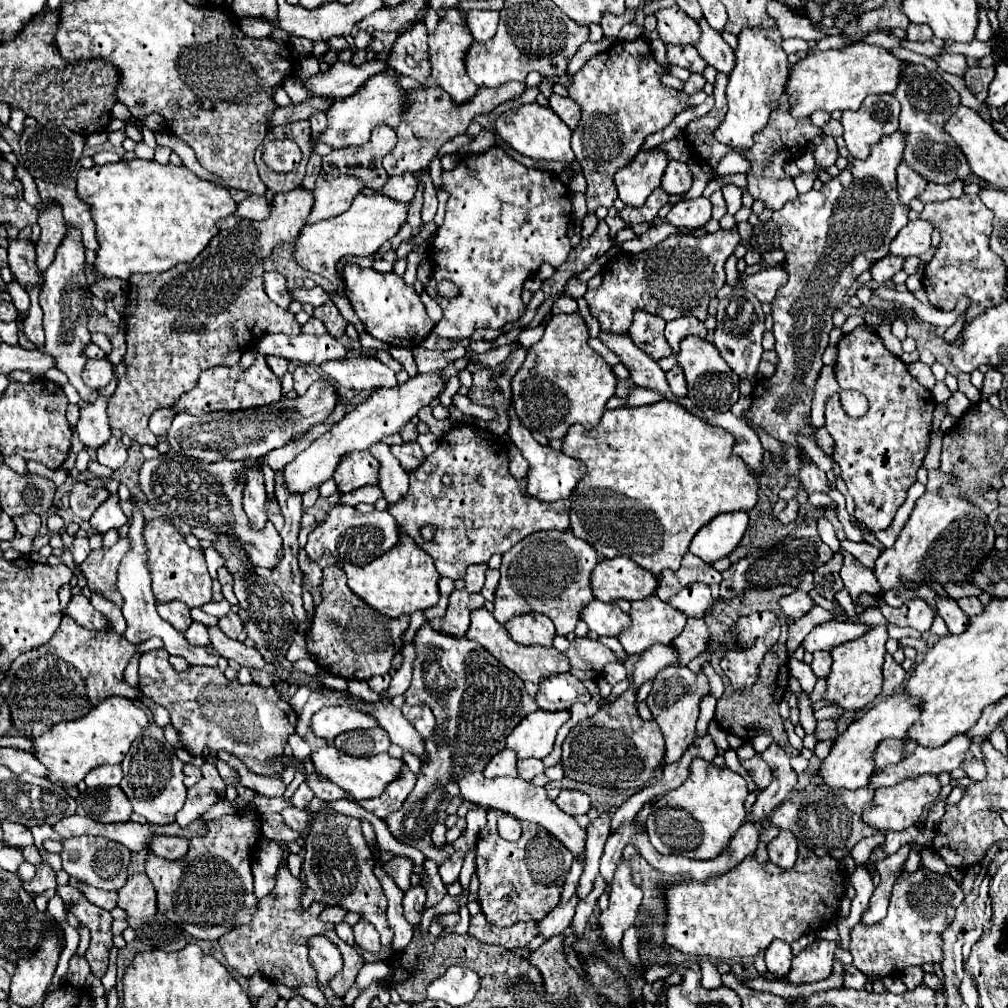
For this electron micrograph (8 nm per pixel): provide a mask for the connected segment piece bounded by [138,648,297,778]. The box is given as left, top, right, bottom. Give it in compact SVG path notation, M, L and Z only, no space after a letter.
M165 648L145 652L139 659L139 690L171 714L171 724L181 734L189 754L199 756L205 748L231 752L249 772L281 776L281 762L287 738L295 732L295 710L281 696L259 684L239 684L227 680L218 667L190 666L185 672L173 670Z

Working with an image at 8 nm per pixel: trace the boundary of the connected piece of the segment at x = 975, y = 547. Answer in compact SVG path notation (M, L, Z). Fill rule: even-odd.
M939 470L929 472L927 492L917 500L909 520L905 522L897 542L883 550L875 562L875 576L881 584L883 596L887 590L905 588L901 578L911 580L917 588L925 582L947 582L963 584L971 582L971 576L979 570L983 560L995 550L995 532L987 524L987 514L975 508L963 498L941 498L937 488L947 484L951 478Z

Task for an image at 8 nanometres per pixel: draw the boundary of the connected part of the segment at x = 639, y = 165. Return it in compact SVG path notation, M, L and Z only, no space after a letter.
M649 148L645 152L637 152L637 156L615 174L615 184L619 198L625 204L641 206L647 196L661 184L661 176L667 168L669 156L665 150Z

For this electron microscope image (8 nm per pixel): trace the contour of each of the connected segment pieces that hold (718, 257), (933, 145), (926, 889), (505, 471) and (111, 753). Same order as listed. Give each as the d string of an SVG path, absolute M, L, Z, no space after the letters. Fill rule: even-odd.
M719 230L719 232L707 234L703 238L675 234L675 236L665 238L657 246L641 252L641 258L637 254L621 254L621 256L611 258L607 262L607 266L603 268L601 286L585 292L585 300L589 304L591 316L595 316L599 320L601 330L605 330L605 332L627 332L635 308L643 308L651 314L657 314L657 316L665 318L665 320L673 320L673 318L679 318L679 316L695 316L699 320L705 320L709 302L715 298L717 290L725 284L723 264L733 254L739 240L741 238L739 238L737 230L729 230L729 232Z
M907 64L903 70L903 80L895 90L895 98L901 102L901 124L899 132L905 136L903 162L935 184L951 184L955 180L965 180L971 174L971 168L951 136L943 130L947 118L961 106L959 92L925 66Z
M925 866L911 874L901 872L893 884L887 916L873 926L857 924L851 930L849 952L853 956L853 966L869 976L865 988L871 990L871 982L877 978L899 976L897 974L907 966L941 962L943 960L941 934L953 920L955 908L961 902L963 890L951 876L929 872Z
M459 424L441 436L439 448L427 456L419 468L409 472L409 492L399 504L389 506L389 512L405 532L433 556L441 576L459 580L465 576L467 566L489 562L493 554L505 554L527 534L569 528L569 498L549 504L531 498L529 520L529 496L525 488L527 478L517 480L509 472L507 444L499 436L483 434L467 424ZM445 474L451 478L449 486L441 480ZM423 526L435 528L433 540L421 536Z
M109 696L107 700L99 702L87 716L75 722L59 724L59 728L53 728L51 732L45 732L39 740L35 740L35 756L51 768L51 776L47 776L47 780L57 786L61 786L63 782L77 786L91 768L103 764L121 764L133 740L147 726L149 718L139 706L123 696Z

